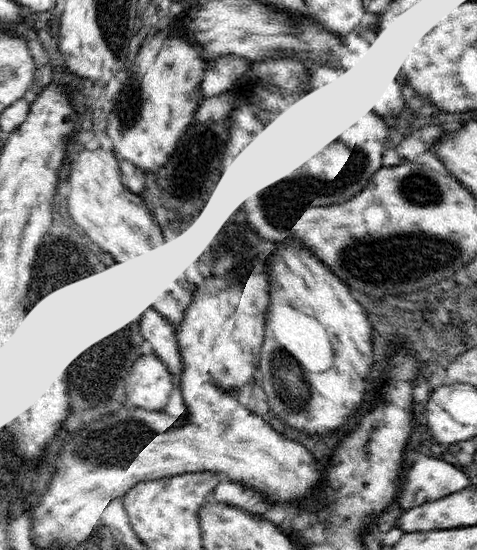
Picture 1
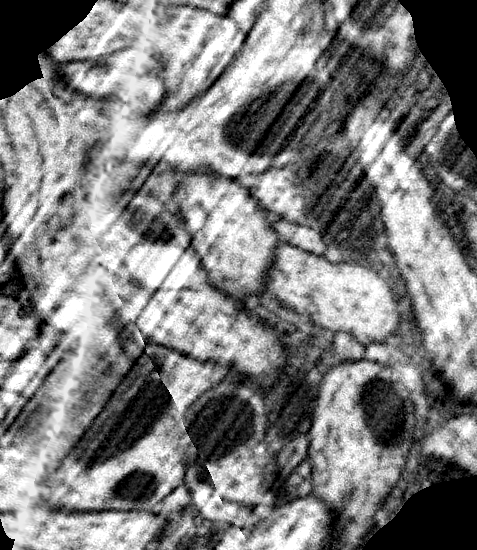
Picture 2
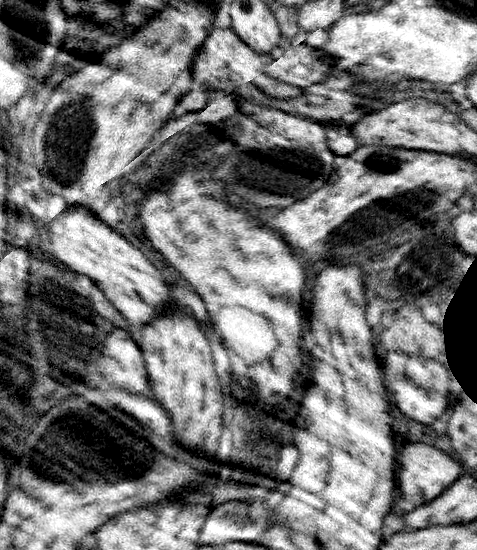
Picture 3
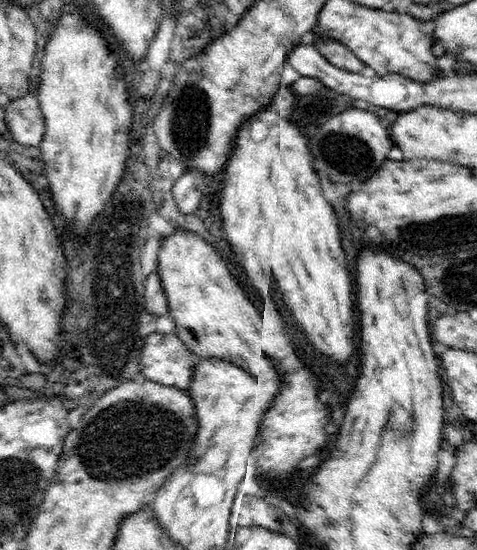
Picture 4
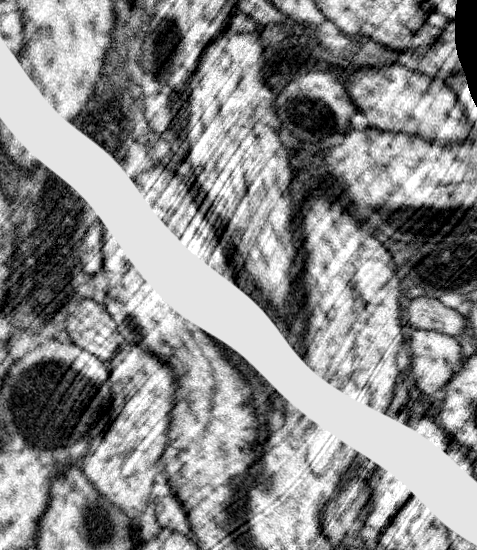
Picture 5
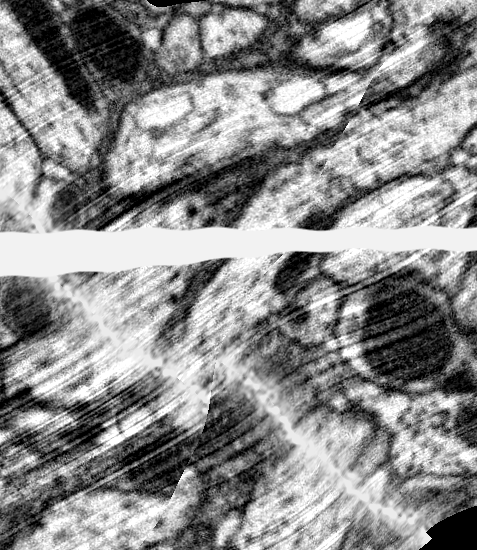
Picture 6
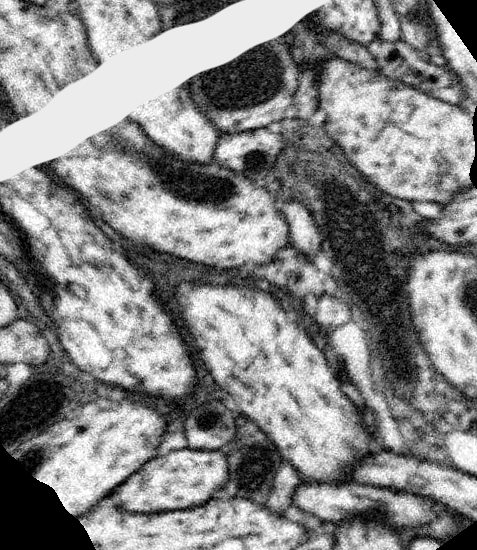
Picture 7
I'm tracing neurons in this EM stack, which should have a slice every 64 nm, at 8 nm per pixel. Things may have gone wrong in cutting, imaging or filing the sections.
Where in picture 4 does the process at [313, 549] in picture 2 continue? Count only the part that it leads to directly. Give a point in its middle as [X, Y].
[390, 43]

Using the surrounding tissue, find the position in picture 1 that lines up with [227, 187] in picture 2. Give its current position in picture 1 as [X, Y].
[216, 374]

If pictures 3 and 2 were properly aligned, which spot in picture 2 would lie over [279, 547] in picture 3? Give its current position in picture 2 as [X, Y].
[71, 93]

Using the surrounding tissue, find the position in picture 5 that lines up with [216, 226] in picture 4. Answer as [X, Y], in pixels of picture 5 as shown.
[182, 154]

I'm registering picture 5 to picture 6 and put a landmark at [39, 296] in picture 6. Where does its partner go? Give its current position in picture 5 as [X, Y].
[308, 64]

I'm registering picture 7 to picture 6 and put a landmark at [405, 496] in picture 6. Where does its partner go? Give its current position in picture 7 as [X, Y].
[396, 14]

